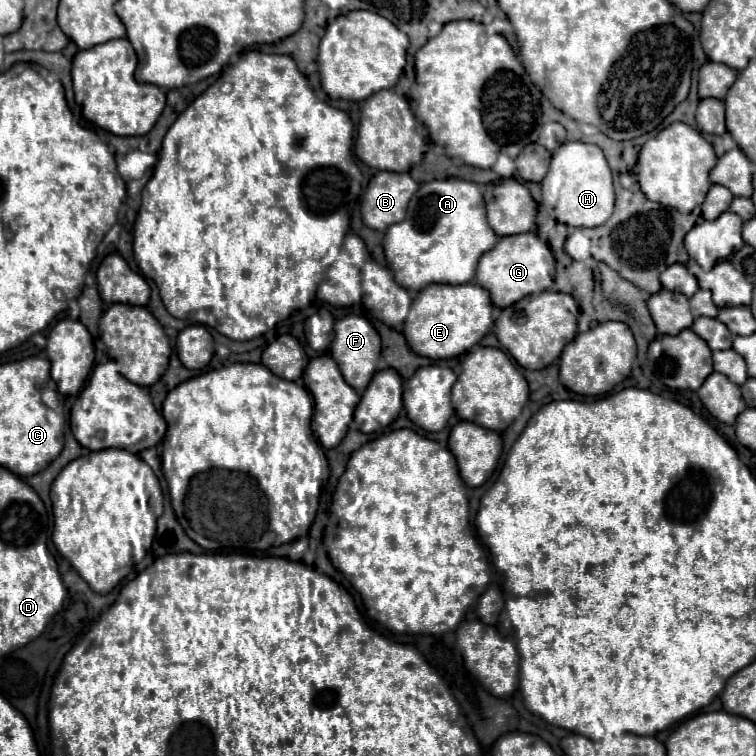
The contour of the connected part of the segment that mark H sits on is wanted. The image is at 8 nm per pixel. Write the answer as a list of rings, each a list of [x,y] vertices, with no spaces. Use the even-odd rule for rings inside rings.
[[[564,142],[564,146],[552,154],[548,176],[542,180],[542,202],[562,224],[586,228],[602,226],[614,210],[612,172],[604,152],[596,144]]]

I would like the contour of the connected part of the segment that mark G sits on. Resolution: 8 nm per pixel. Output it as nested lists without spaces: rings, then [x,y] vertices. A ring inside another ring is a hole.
[[[534,232],[514,234],[512,238],[500,238],[500,242],[492,250],[482,254],[476,268],[476,284],[484,286],[484,290],[490,292],[494,306],[512,306],[512,302],[518,302],[528,294],[550,290],[554,284],[554,264],[556,260],[550,248]]]

